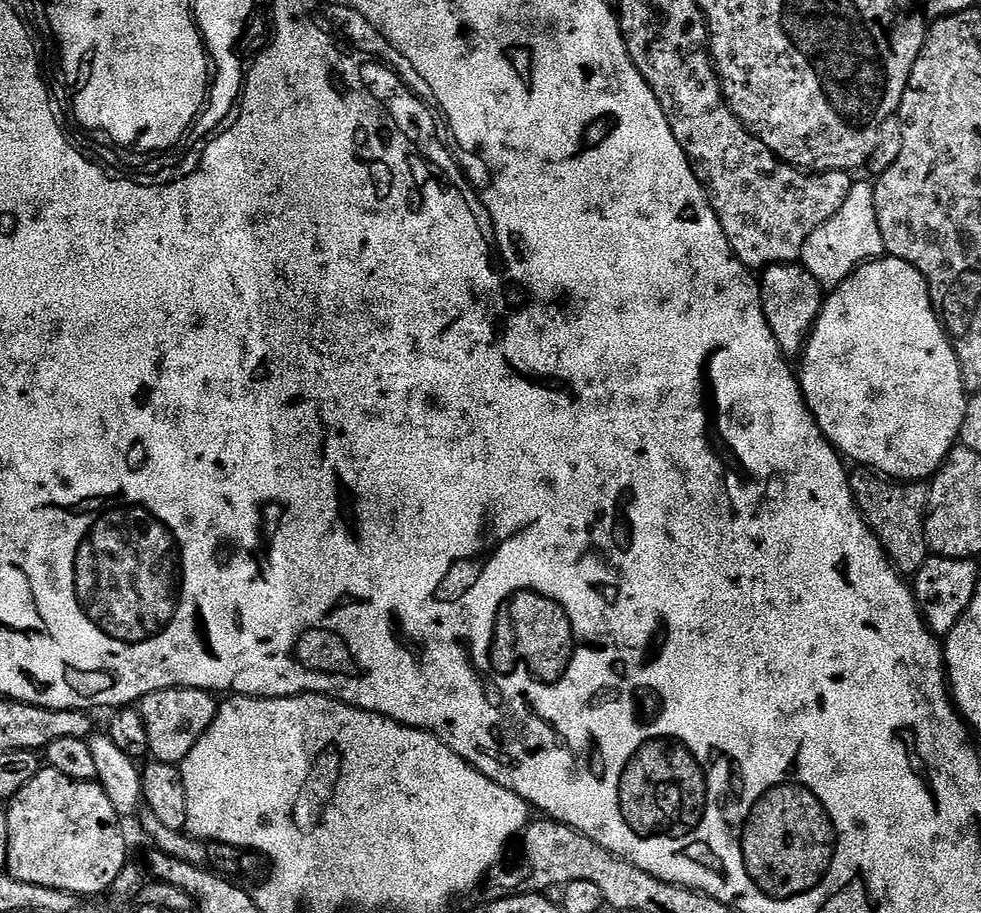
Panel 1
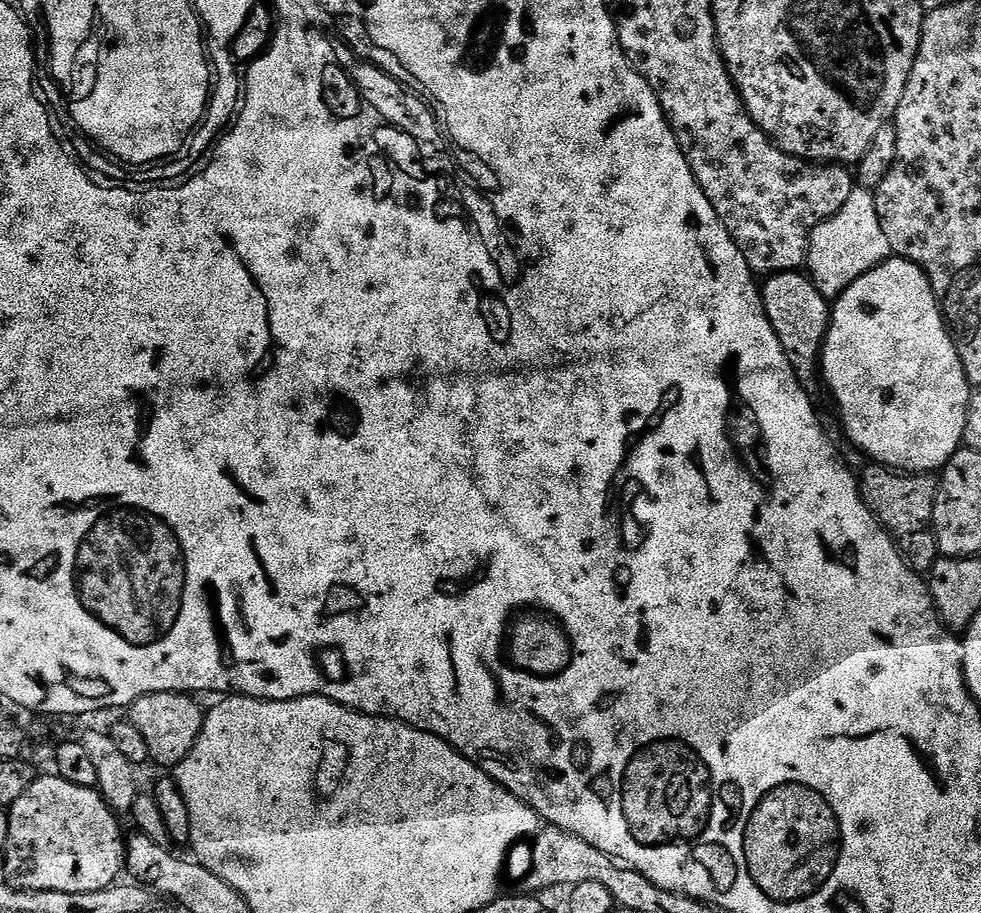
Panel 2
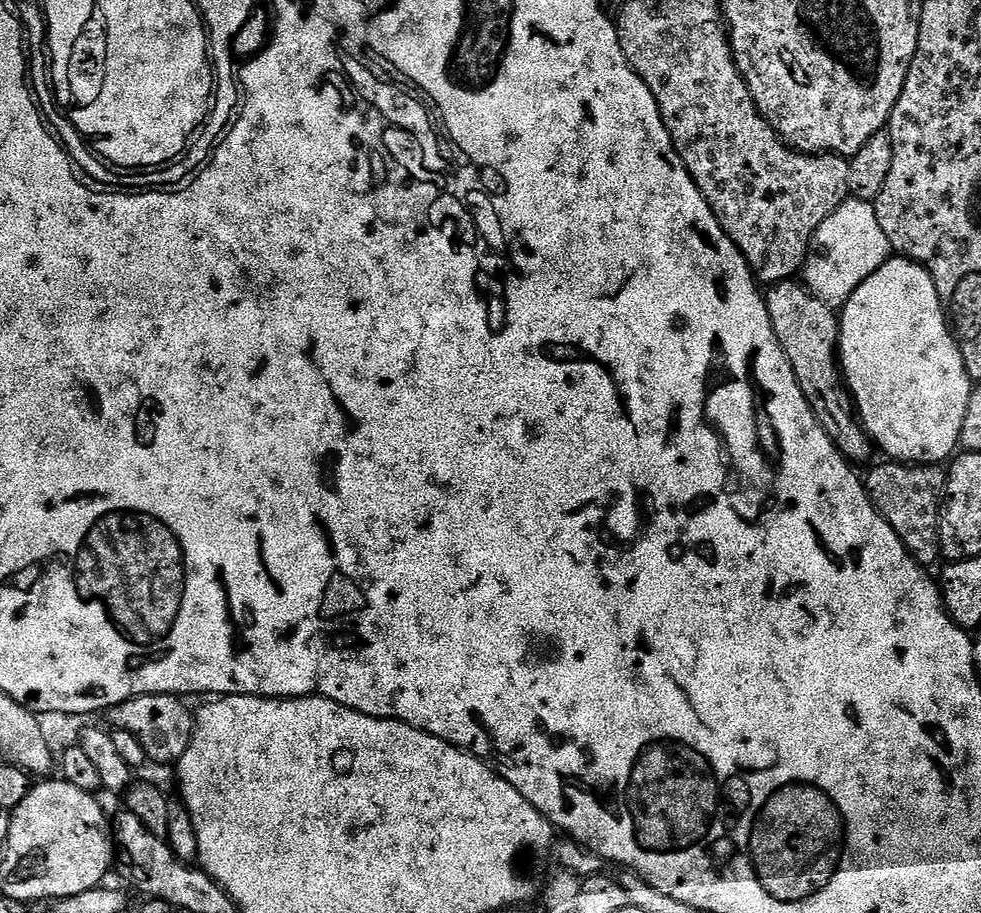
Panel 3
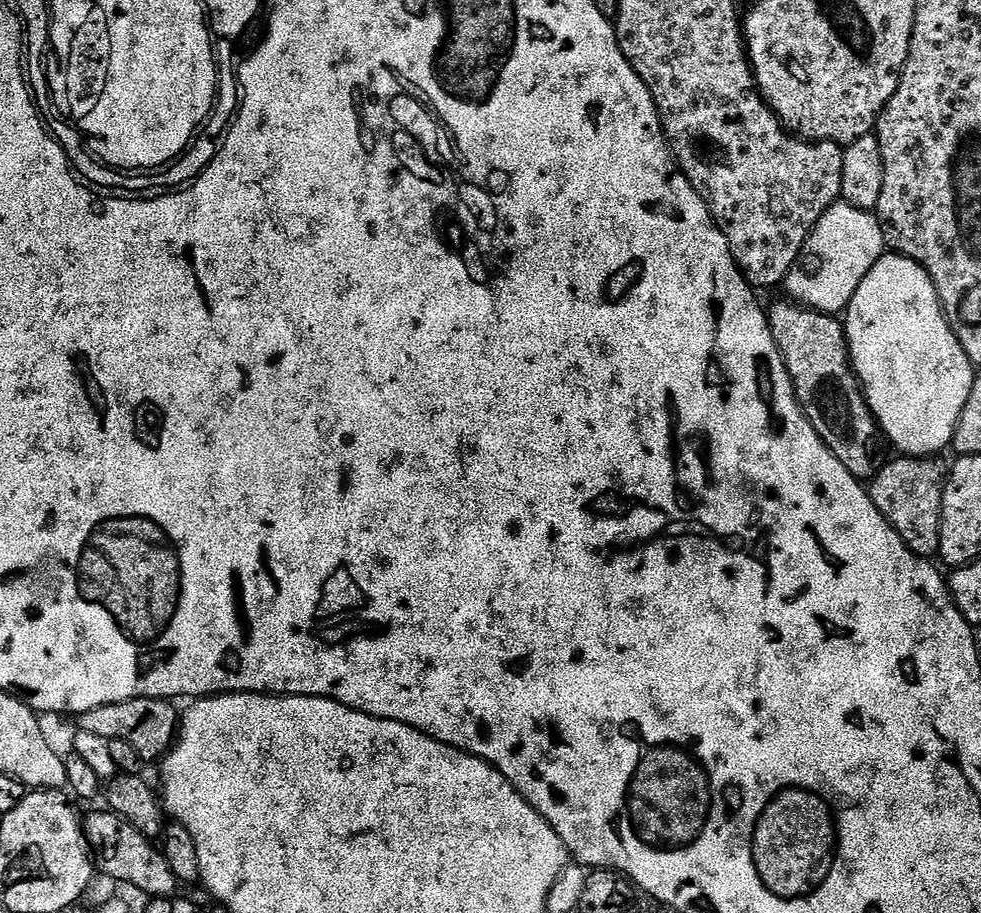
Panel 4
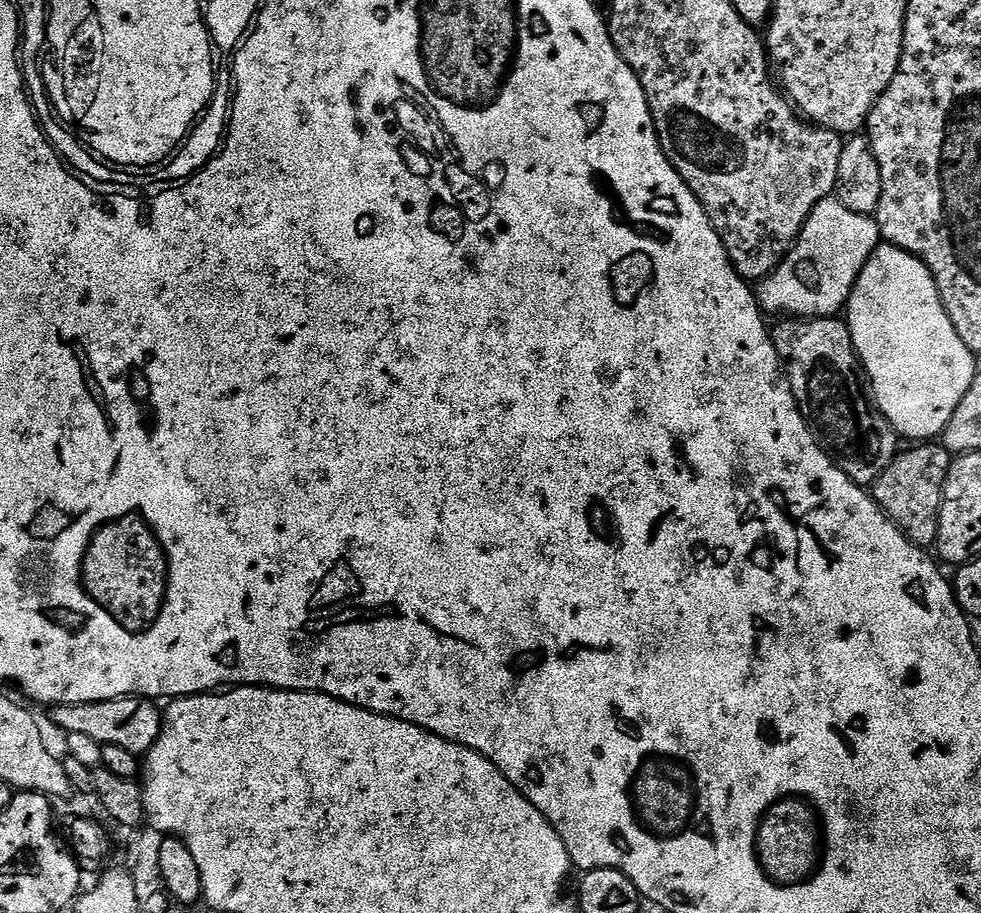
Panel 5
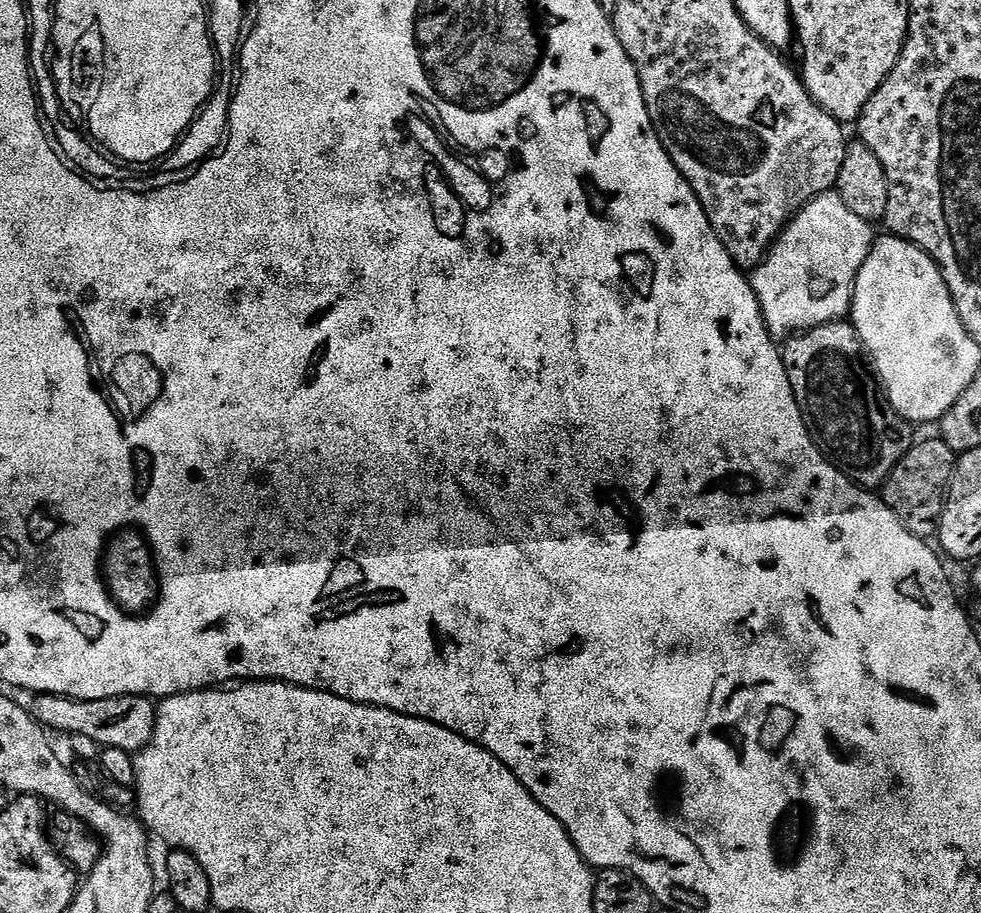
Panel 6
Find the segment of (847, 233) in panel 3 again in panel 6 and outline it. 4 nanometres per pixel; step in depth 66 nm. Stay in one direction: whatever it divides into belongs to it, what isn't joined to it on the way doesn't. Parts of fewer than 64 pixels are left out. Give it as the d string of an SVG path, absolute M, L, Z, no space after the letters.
M835 190L824 192L812 201L784 227L783 232L772 241L764 263L755 265L750 272L750 283L760 303L764 323L768 332L777 341L784 342L793 334L807 332L823 324L834 324L843 321L852 311L852 295L856 289L856 275L862 270L868 252L872 249L874 239L873 225L867 220L858 218L846 207L846 202Z

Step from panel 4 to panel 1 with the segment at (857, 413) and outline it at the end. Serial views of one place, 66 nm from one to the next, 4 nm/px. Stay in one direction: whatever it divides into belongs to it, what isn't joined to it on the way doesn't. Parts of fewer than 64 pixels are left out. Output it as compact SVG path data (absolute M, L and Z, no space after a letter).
M803 263L772 264L763 269L758 276L760 301L766 314L766 322L774 334L774 342L789 358L796 358L803 353L808 336L820 313L822 289L817 280L804 268Z

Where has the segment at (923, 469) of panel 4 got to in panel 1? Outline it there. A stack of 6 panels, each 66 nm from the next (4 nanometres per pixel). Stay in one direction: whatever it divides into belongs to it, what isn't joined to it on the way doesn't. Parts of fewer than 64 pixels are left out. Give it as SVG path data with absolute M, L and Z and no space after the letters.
M856 470L848 485L856 509L864 516L870 530L884 547L896 571L905 578L915 577L928 559L928 542L924 538L924 513L928 511L928 488L920 482L893 482L871 470Z

